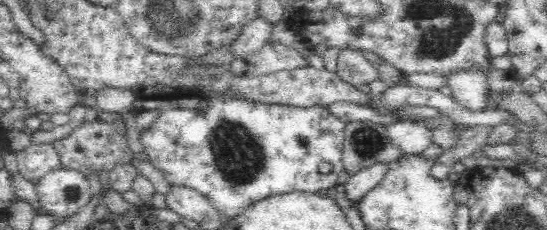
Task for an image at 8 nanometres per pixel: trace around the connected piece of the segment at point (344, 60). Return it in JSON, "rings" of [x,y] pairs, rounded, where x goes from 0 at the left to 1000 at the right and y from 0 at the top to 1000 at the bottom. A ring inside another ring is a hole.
{"rings":[[[625,213],[618,248],[614,313],[625,352],[651,378],[658,361],[675,365],[693,348],[693,313],[687,287],[676,278],[658,222]]]}

